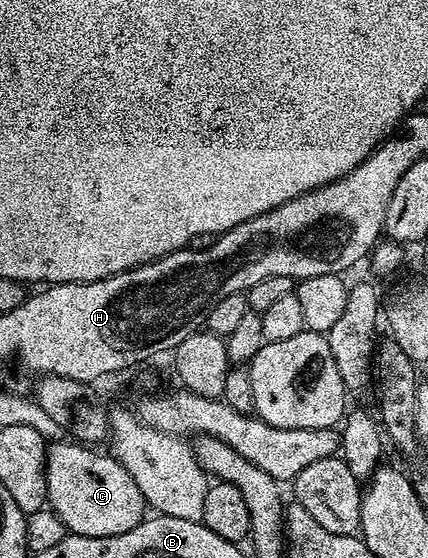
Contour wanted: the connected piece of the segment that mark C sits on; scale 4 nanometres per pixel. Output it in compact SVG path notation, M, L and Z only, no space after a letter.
M64 440L68 442L53 441L48 447L48 501L47 505L62 520L65 531L68 534L77 534L78 536L90 536L91 538L105 538L106 536L119 536L122 532L130 532L139 522L144 521L146 517L146 503L142 492L138 492L138 484L134 484L134 476L122 468L122 464L111 453L99 454L99 449L93 448L88 444L81 444L75 440Z

